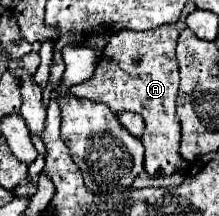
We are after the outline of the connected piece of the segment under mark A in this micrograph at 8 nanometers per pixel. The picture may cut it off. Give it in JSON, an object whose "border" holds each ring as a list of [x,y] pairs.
{"border":[[[165,24],[163,28],[151,32],[117,32],[111,36],[103,50],[103,56],[110,59],[100,59],[93,78],[71,88],[75,96],[103,102],[113,112],[131,110],[143,116],[145,132],[141,142],[145,146],[145,170],[153,178],[169,176],[187,166],[179,154],[181,126],[175,108],[179,86],[179,70],[175,58],[177,38],[179,32],[173,24]]]}

